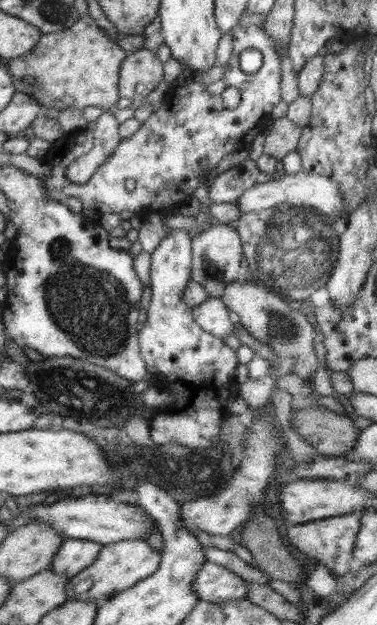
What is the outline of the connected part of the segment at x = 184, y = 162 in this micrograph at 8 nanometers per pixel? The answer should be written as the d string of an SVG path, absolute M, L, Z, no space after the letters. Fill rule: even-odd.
M255 26L235 29L233 31L233 55L223 69L223 79L207 86L191 85L181 90L180 87L175 85L172 89L167 90L169 97L163 101L161 107L141 124L141 127L132 137L123 139L115 149L114 154L107 156L107 160L85 183L71 182L65 176L65 169L67 169L67 165L73 163L74 159L93 150L94 134L91 130L84 129L84 131L71 132L65 135L59 141L53 143L51 151L44 157L47 164L50 163L52 169L50 177L47 175L47 178L41 179L41 184L47 188L47 194L51 198L65 203L68 197L78 197L83 208L91 208L97 214L129 211L132 215L144 218L151 213L164 216L177 212L180 206L191 202L195 189L199 189L203 183L206 183L205 175L208 176L223 157L233 152L250 150L257 134L269 125L273 107L282 100L280 90L282 59L277 53L276 42L265 29ZM247 47L263 53L263 67L257 73L247 74L240 69L239 55ZM227 87L237 87L241 90L241 105L233 111L225 109L223 101L221 101L221 94Z

